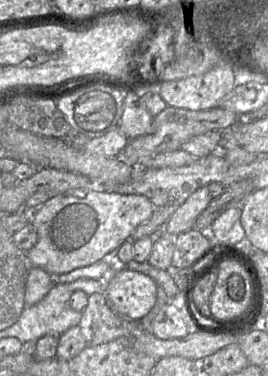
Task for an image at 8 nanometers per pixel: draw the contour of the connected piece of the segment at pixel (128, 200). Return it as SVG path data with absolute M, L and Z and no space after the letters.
M97 186L86 189L82 197L56 195L31 217L38 240L27 252L29 266L58 276L102 259L111 259L115 264L114 252L130 239L139 225L151 217L153 211L154 205L143 195L107 192Z

